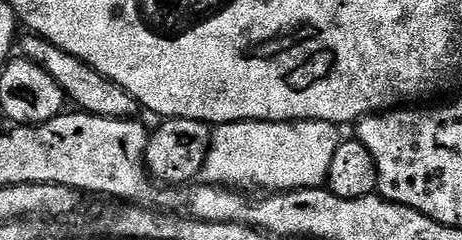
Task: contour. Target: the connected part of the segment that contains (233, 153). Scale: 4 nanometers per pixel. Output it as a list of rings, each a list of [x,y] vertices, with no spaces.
[[[246,120],[236,124],[220,124],[211,133],[209,154],[201,173],[206,183],[228,190],[262,190],[267,194],[297,192],[302,188],[321,188],[326,185],[329,162],[337,154],[341,142],[340,129],[329,122],[292,120],[286,124],[273,124],[260,120]]]

